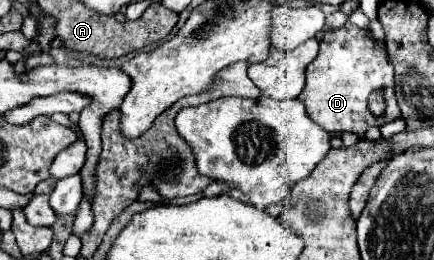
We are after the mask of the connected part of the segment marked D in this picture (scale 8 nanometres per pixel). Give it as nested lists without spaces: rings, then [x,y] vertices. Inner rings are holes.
[[[347,24],[331,34],[325,34],[319,46],[317,58],[307,66],[307,82],[299,100],[305,104],[307,114],[327,132],[345,132],[351,130],[359,136],[365,136],[369,126],[377,126],[375,118],[387,118],[385,122],[401,116],[395,90],[393,90],[393,68],[387,62],[385,50],[375,46],[371,32],[361,30],[353,24]],[[381,90],[385,100],[385,112],[373,116],[369,112],[369,92]]]

